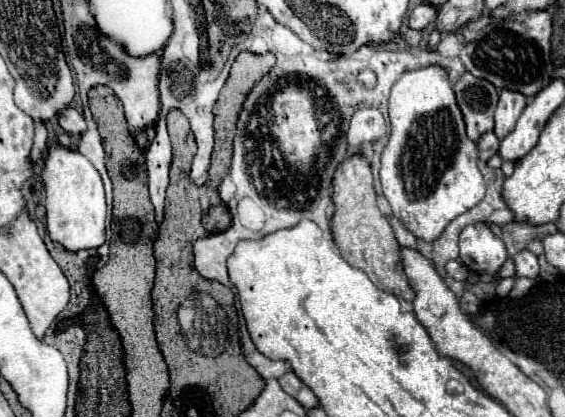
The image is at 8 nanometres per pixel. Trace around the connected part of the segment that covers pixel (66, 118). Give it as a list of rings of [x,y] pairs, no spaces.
[[[66,108],[66,110],[60,114],[58,120],[60,120],[60,126],[62,126],[68,134],[72,134],[72,136],[80,136],[80,134],[84,132],[84,128],[86,128],[86,122],[84,122],[82,114],[76,112],[74,108]]]

